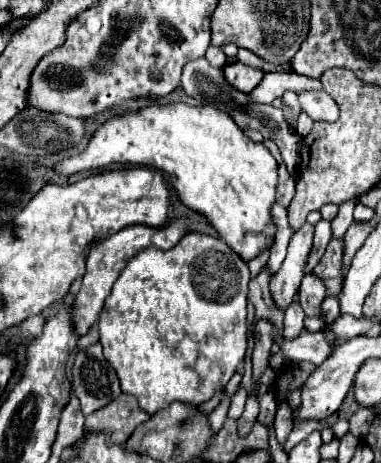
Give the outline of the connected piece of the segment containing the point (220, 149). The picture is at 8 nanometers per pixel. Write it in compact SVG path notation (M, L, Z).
M184 103L130 111L104 123L90 139L88 149L62 161L56 171L72 175L112 163L144 165L168 175L166 179L176 189L180 201L204 215L224 243L246 263L272 247L276 223L270 209L276 201L278 165L270 151L262 143L250 141L228 115Z

